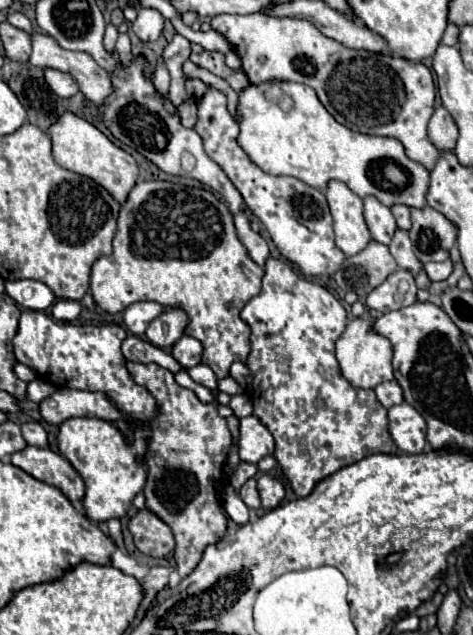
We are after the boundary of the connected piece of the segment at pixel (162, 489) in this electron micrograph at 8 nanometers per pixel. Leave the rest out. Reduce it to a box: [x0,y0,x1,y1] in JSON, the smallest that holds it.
[127,361,233,577]

